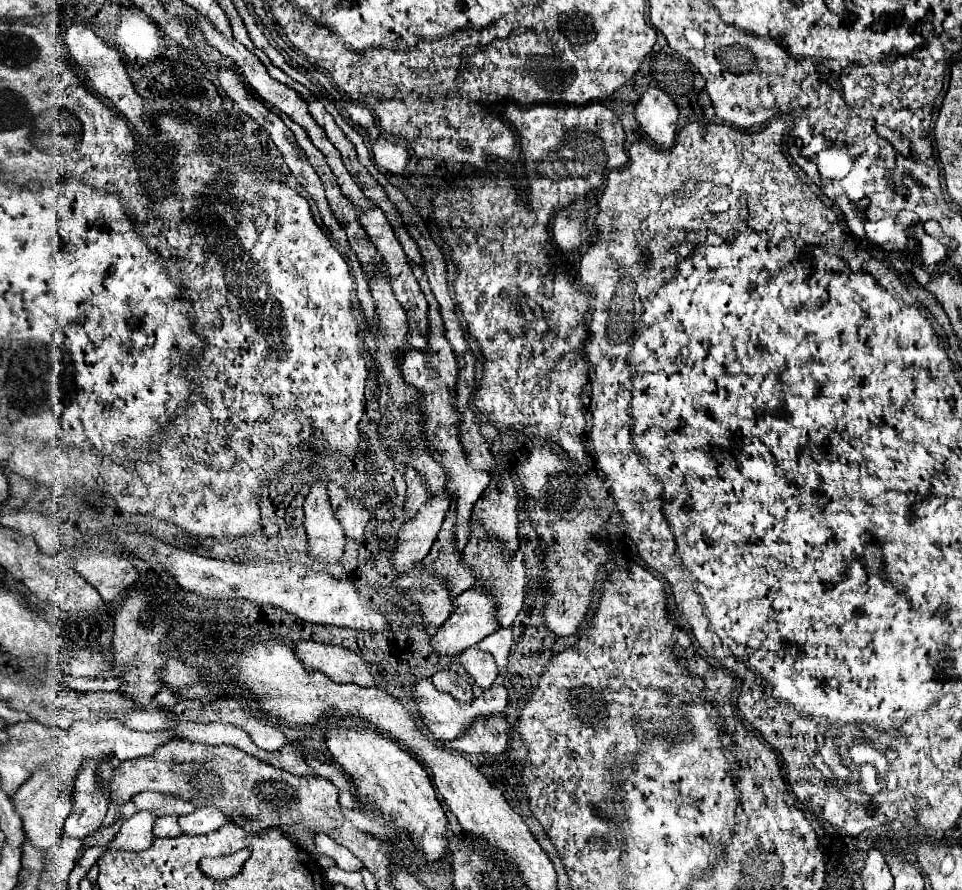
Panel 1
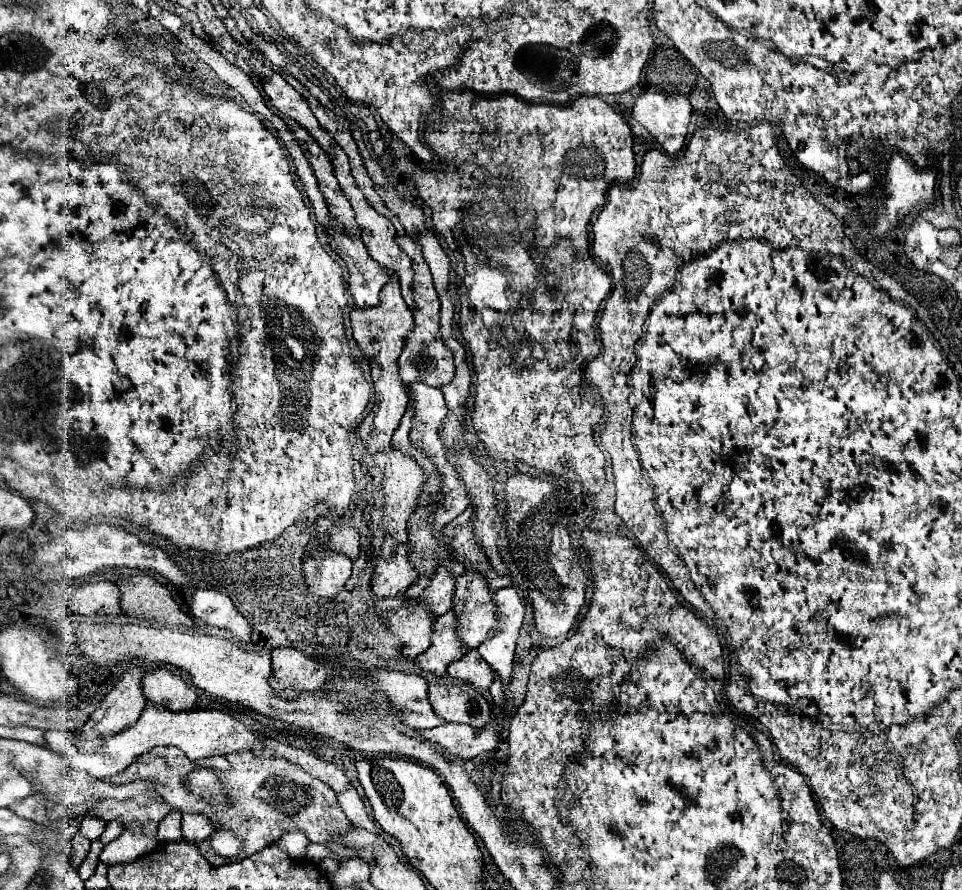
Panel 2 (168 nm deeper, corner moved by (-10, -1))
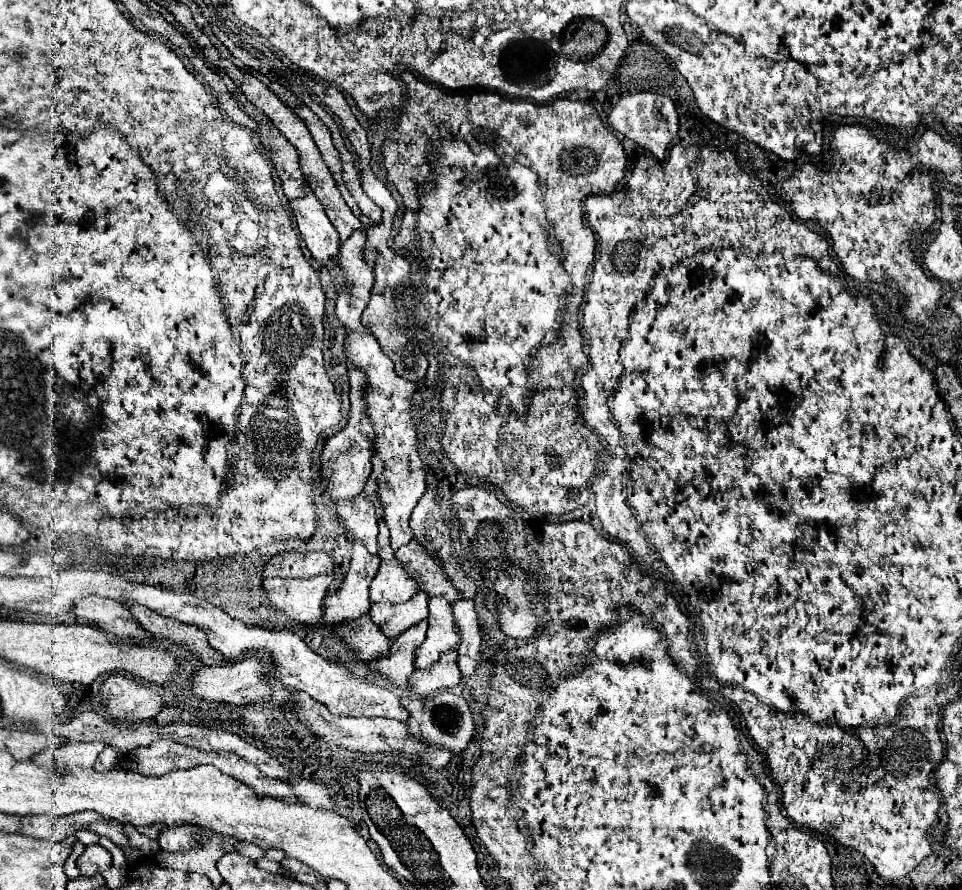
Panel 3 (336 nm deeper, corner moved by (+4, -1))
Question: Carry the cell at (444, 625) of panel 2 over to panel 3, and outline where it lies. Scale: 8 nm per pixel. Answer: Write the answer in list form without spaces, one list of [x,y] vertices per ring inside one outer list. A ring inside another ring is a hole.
[[[423,619],[417,625],[413,625],[411,629],[407,629],[405,633],[401,633],[393,641],[393,651],[389,651],[385,659],[369,661],[369,667],[389,677],[393,685],[405,689],[405,685],[409,683],[409,677],[415,671],[415,649],[425,641],[427,627],[429,625]]]

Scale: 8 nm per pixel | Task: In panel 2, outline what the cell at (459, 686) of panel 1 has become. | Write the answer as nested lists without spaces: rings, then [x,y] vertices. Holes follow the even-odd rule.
[[[433,683],[429,685],[429,703],[433,711],[449,723],[465,723],[483,729],[491,721],[487,699],[469,683]]]

